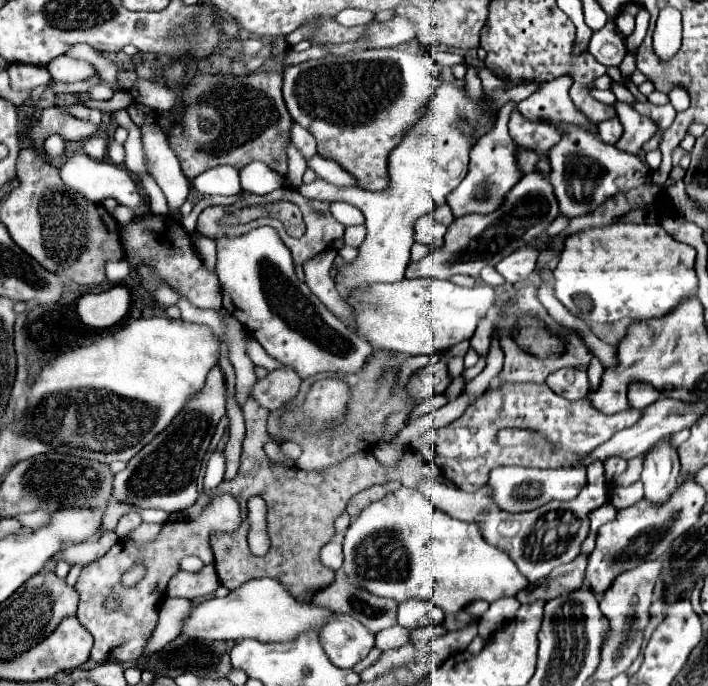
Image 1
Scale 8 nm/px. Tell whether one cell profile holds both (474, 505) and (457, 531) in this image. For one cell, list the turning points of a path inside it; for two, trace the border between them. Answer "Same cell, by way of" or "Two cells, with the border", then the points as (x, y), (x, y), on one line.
Two cells, with the border (419, 491), (440, 511), (445, 511), (450, 517), (478, 526), (482, 532), (482, 537), (490, 545), (499, 547), (499, 550), (508, 554)

